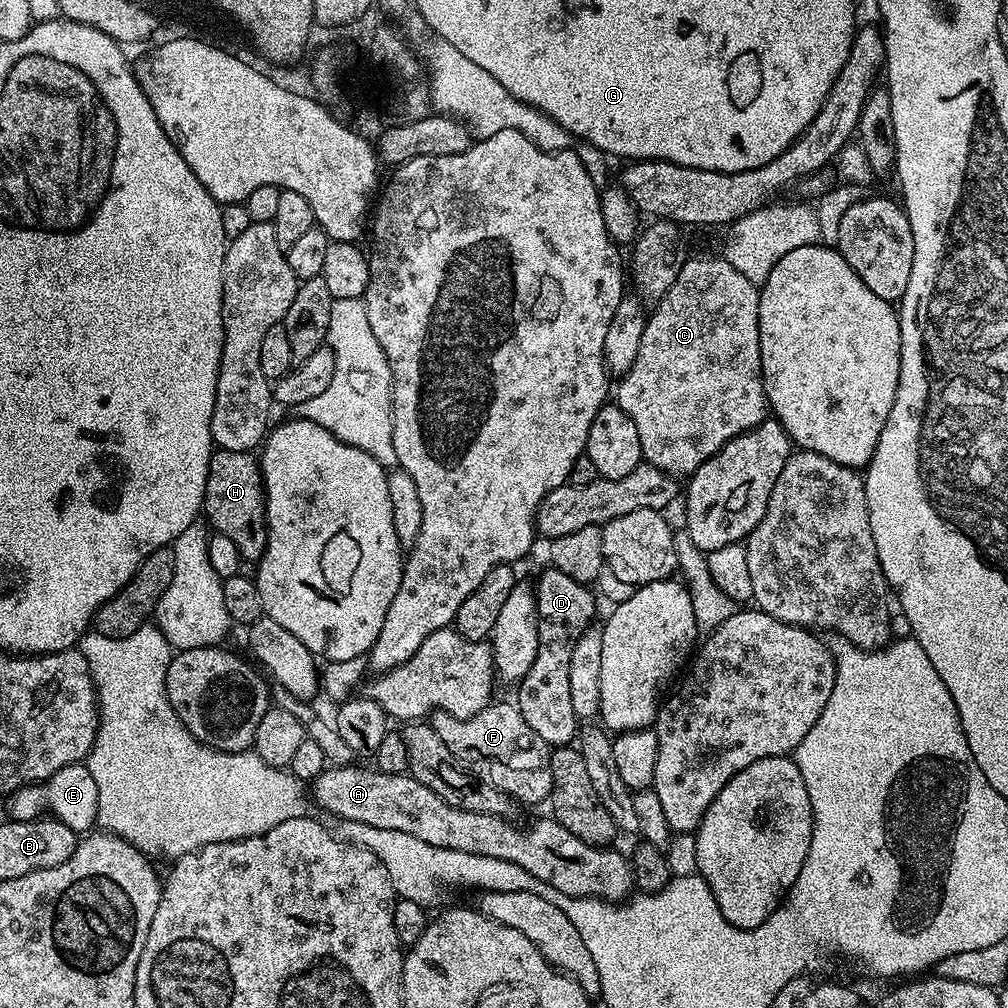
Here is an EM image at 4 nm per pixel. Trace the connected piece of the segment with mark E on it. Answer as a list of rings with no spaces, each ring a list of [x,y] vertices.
[[[84,762],[62,766],[62,770],[54,773],[50,779],[19,788],[12,793],[7,804],[7,815],[14,820],[34,820],[48,813],[78,834],[87,833],[97,827],[98,786],[94,783],[94,774],[90,774],[87,763]]]

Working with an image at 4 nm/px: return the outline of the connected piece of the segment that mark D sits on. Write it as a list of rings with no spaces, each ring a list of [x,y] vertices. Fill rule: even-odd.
[[[545,568],[545,572],[534,580],[538,654],[534,658],[534,666],[530,666],[530,670],[526,670],[518,682],[514,703],[522,718],[526,718],[526,726],[530,726],[530,730],[534,730],[542,742],[550,746],[568,746],[578,736],[578,721],[570,702],[570,657],[574,654],[576,640],[582,638],[582,634],[595,621],[592,619],[596,616],[597,597],[589,585],[574,582],[574,578],[567,577],[557,568]]]

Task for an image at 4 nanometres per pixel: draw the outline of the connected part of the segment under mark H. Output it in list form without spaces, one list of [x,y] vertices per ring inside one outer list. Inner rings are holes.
[[[225,448],[213,451],[206,474],[202,516],[212,532],[226,534],[226,538],[234,542],[241,560],[259,561],[264,552],[264,501],[264,481],[260,475],[260,462],[252,452],[235,452]]]

